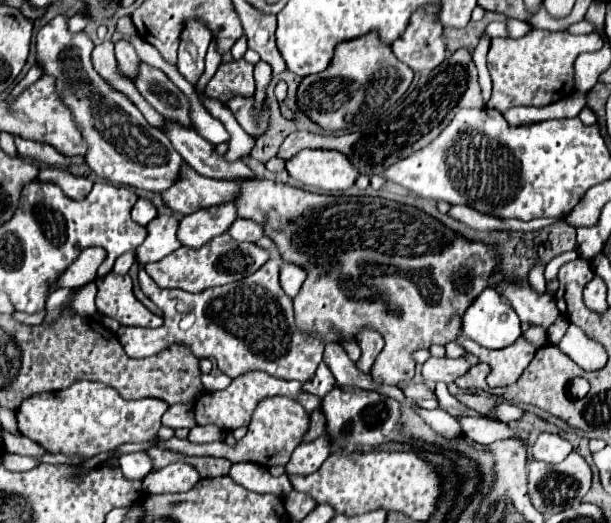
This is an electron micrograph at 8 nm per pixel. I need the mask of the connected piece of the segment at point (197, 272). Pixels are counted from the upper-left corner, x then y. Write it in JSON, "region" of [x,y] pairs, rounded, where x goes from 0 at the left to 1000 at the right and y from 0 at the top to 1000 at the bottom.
{"region":[[[363,447],[363,451],[354,451],[350,459],[344,459],[344,467],[334,467],[331,474],[324,474],[324,478],[298,470],[288,482],[268,489],[265,497],[239,505],[236,512],[245,524],[245,532],[265,551],[331,558],[331,554],[347,551],[347,547],[363,547],[363,543],[396,535],[396,532],[416,524],[422,512],[429,512],[429,505],[435,505],[435,497],[442,497],[439,478],[432,478],[432,474],[412,467],[412,463],[380,459],[373,447]]]}

